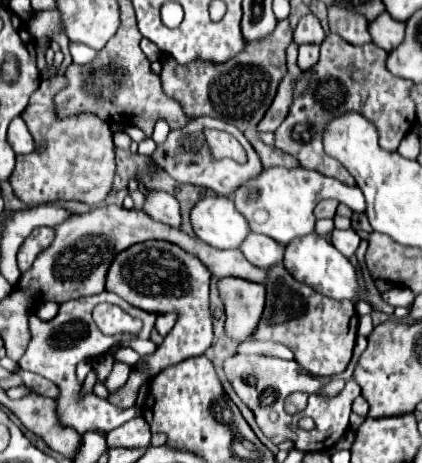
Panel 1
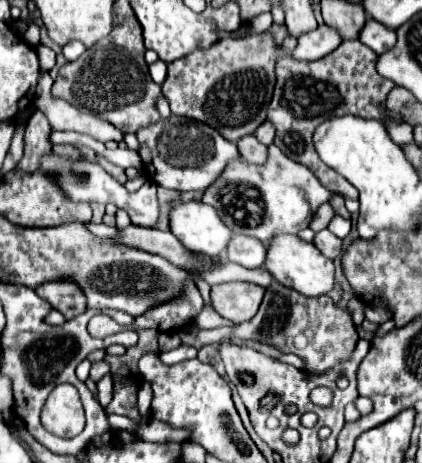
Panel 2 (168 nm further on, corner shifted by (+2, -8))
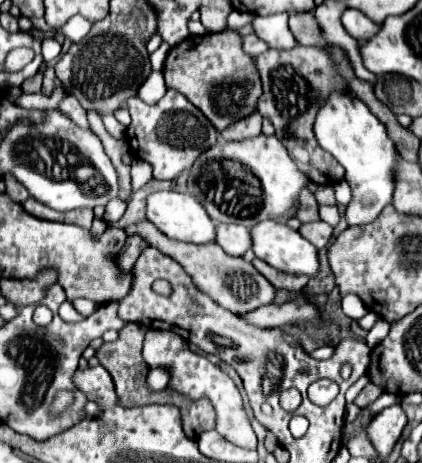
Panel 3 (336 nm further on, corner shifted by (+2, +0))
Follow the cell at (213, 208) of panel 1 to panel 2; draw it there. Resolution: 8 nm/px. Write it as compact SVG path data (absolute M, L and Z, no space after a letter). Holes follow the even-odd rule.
M186 202L170 212L172 234L192 252L204 256L224 256L232 230L220 220L218 212L204 202Z

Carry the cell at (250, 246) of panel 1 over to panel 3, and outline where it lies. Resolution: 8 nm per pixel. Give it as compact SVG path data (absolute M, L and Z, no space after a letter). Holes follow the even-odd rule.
M216 224L216 244L230 256L244 256L250 246L250 230L238 224Z

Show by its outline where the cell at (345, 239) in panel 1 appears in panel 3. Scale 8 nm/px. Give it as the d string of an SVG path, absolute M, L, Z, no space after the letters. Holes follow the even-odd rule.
M308 222L308 224L302 224L300 230L298 230L308 242L312 242L316 248L326 248L330 238L332 238L332 226L330 224L324 224L324 222Z

